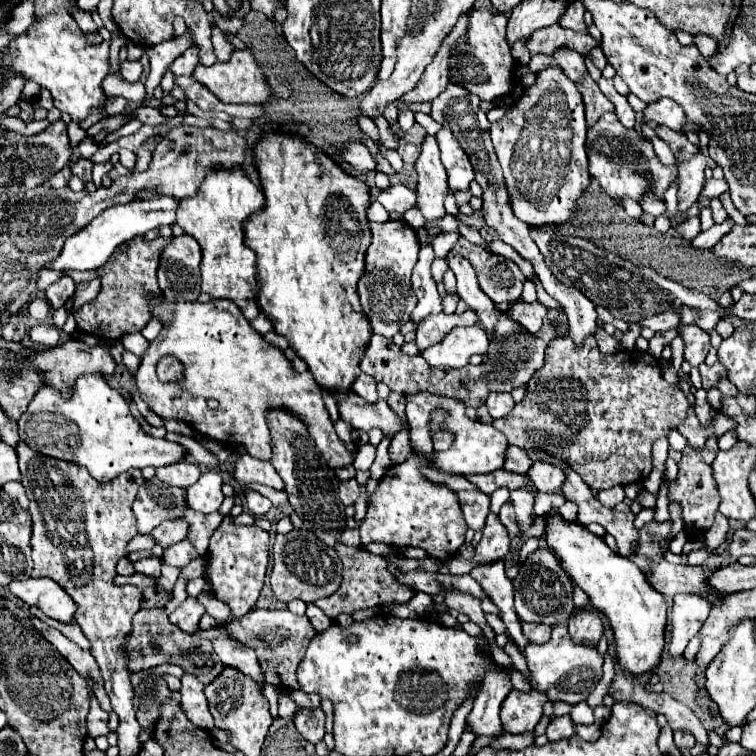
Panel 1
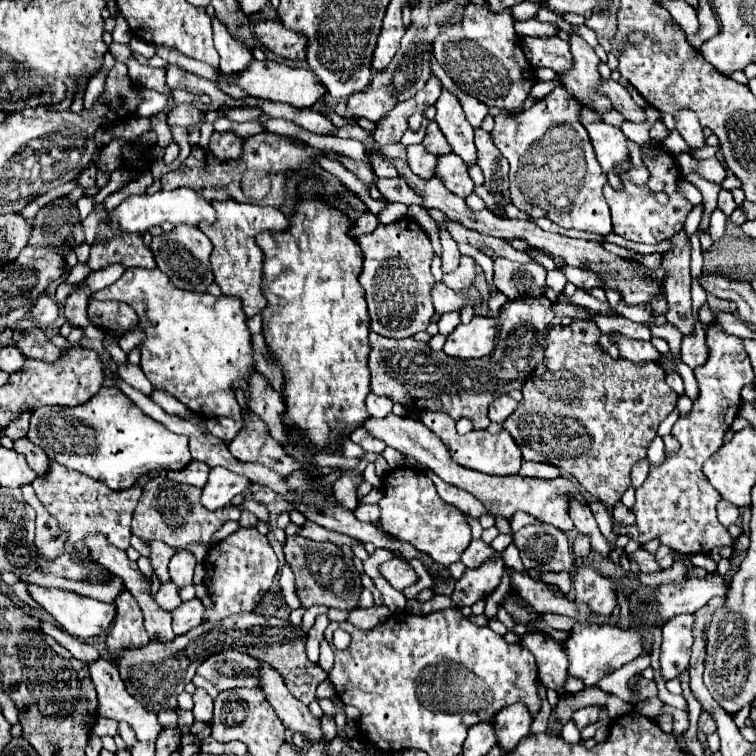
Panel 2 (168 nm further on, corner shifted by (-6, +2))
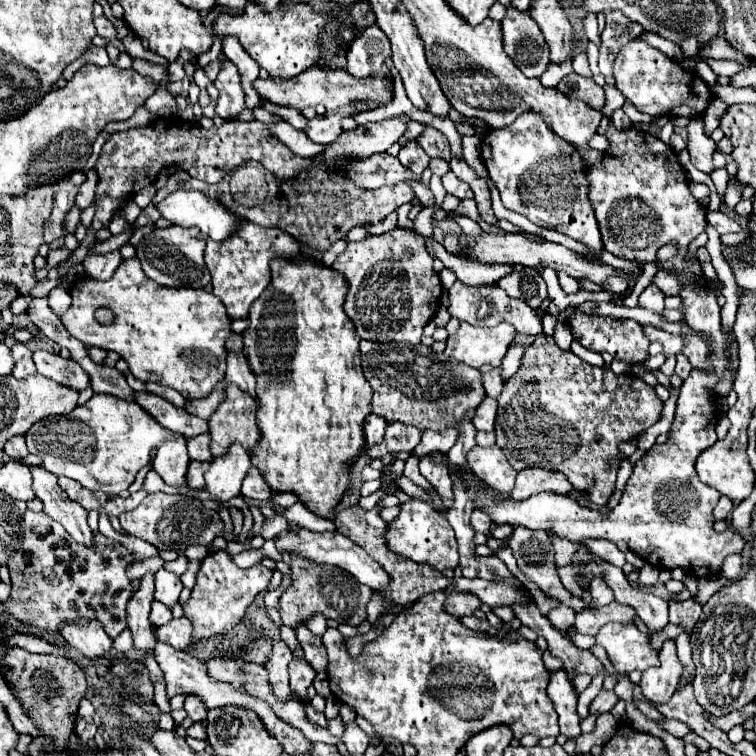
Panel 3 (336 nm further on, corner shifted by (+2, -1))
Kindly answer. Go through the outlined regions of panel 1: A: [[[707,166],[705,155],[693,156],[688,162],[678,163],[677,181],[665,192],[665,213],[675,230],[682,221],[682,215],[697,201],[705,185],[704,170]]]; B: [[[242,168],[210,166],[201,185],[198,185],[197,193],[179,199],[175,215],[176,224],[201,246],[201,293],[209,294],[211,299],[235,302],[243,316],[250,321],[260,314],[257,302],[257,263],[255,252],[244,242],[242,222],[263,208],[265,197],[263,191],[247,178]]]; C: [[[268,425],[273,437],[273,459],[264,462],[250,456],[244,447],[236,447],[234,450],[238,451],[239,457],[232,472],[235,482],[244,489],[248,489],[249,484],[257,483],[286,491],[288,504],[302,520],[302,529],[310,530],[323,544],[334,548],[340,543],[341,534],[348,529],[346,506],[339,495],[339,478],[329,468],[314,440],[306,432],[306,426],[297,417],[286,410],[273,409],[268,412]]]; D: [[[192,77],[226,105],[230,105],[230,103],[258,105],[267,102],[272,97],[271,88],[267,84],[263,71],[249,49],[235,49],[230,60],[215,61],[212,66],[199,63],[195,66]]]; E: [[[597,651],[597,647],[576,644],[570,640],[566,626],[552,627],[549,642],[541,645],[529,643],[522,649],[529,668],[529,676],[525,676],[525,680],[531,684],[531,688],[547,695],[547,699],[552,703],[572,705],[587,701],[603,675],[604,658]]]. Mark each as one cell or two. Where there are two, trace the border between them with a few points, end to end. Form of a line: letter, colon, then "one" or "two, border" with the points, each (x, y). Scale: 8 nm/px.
A: two, border (677, 180), (678, 208), (673, 216), (672, 223)
B: one
C: two, border (270, 462), (281, 478), (284, 490)
D: one
E: one

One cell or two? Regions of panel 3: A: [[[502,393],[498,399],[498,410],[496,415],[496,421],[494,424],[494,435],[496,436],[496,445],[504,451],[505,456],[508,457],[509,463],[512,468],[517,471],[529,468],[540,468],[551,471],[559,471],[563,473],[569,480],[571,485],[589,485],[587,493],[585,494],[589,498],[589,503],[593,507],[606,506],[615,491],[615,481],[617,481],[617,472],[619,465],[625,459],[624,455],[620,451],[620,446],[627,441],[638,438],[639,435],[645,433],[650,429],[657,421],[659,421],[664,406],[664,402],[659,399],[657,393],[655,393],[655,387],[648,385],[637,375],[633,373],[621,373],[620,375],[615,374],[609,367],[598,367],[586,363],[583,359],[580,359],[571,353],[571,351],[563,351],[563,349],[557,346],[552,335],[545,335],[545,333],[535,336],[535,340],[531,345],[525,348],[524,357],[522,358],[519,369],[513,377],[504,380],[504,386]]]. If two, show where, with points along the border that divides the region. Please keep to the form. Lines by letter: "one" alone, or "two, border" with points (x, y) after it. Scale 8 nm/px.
A: one

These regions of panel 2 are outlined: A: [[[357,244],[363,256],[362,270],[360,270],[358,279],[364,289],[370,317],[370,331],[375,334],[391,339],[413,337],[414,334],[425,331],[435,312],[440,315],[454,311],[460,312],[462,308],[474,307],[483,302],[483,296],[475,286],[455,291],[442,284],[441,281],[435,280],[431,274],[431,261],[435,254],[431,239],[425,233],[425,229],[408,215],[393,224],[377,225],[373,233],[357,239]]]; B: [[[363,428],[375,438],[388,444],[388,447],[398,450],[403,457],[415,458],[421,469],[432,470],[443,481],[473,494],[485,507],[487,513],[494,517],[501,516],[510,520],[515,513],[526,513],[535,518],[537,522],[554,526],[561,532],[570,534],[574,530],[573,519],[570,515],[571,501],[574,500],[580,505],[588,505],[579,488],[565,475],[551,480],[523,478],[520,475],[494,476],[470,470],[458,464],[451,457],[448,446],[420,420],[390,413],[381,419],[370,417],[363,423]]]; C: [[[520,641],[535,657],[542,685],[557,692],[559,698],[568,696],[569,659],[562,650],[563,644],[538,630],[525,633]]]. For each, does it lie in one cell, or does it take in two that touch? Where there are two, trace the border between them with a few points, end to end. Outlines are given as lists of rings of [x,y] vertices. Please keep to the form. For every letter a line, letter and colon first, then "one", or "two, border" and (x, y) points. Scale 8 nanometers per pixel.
A: two, border (438, 282), (430, 292), (431, 301), (436, 311)
B: one
C: one

